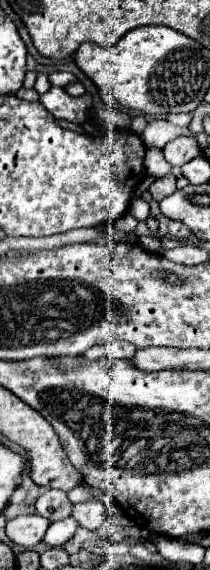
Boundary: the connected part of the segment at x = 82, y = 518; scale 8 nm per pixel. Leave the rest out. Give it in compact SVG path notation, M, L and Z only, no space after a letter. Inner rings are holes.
M92 500L92 502L74 504L72 516L80 522L80 526L84 526L88 530L98 530L102 526L102 522L108 518L108 512L100 500Z

